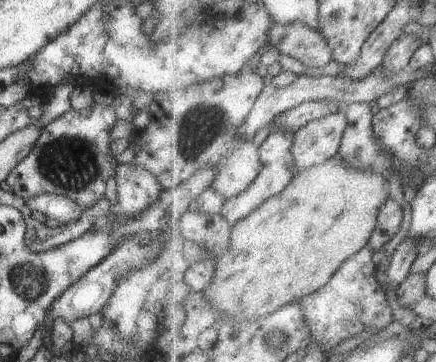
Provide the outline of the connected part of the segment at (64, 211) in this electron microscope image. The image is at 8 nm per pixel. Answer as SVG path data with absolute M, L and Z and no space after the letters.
M43 194L25 200L26 206L31 210L38 210L47 218L54 218L64 224L76 220L84 210L79 204L60 195Z

